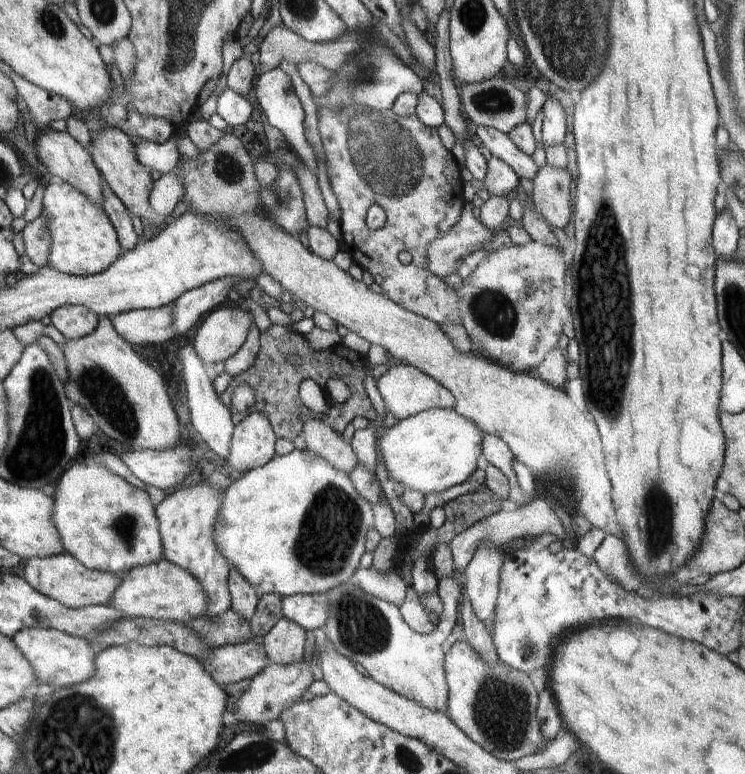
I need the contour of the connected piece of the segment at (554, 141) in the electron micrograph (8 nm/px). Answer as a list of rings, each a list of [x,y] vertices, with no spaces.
[[[547,95],[541,110],[544,114],[542,123],[544,147],[562,145],[566,136],[566,115],[562,104]]]

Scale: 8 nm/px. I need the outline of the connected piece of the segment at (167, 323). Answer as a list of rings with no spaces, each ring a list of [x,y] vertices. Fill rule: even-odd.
[[[172,305],[155,309],[136,309],[110,315],[108,318],[116,332],[136,346],[154,346],[178,338],[173,325]]]

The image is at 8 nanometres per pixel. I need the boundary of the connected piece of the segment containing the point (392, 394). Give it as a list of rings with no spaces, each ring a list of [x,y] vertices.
[[[404,362],[392,363],[388,373],[378,380],[377,388],[384,400],[385,408],[399,421],[433,408],[453,409],[455,407],[454,395],[443,384],[419,368]]]

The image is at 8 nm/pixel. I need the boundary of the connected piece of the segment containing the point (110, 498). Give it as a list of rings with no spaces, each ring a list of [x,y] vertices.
[[[73,462],[55,486],[49,489],[52,494],[53,511],[51,519],[59,532],[65,552],[79,560],[89,569],[121,574],[131,571],[138,565],[149,565],[163,558],[158,519],[152,507],[150,495],[125,479],[113,473],[108,467],[87,466]]]

